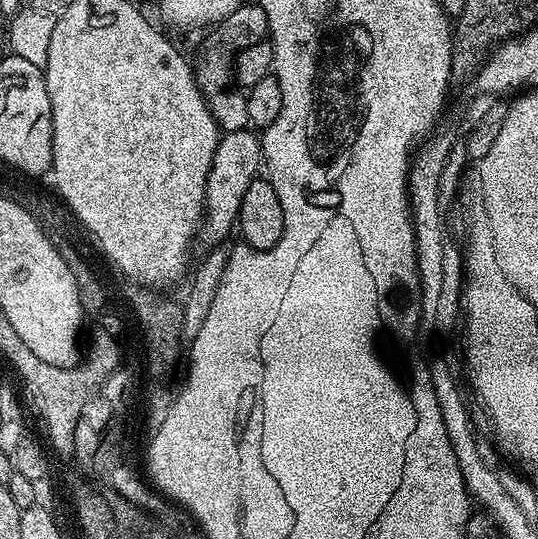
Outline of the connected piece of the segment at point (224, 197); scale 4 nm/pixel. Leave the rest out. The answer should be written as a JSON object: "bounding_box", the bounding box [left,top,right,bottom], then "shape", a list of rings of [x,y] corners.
{"bounding_box":[202,129,262,245],"shape":[[[252,129],[224,131],[220,136],[220,144],[214,153],[208,178],[206,222],[202,227],[202,239],[205,239],[208,245],[223,244],[223,239],[237,226],[242,197],[246,197],[246,189],[250,189],[250,185],[262,171],[260,140],[261,136]]]}

